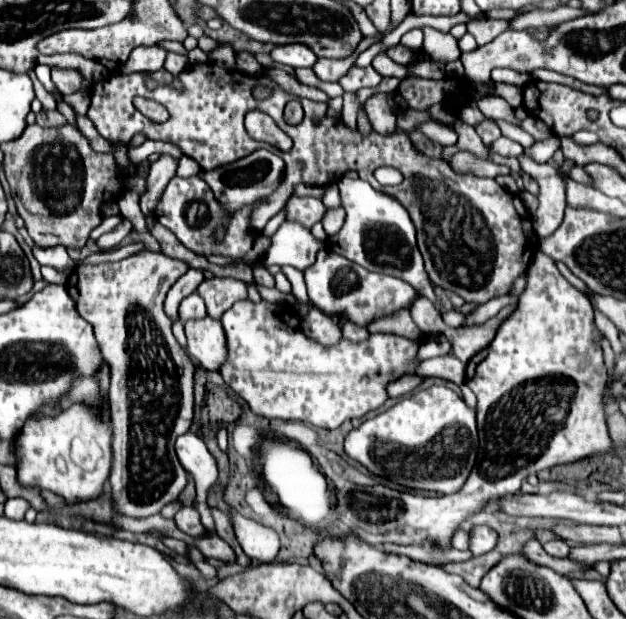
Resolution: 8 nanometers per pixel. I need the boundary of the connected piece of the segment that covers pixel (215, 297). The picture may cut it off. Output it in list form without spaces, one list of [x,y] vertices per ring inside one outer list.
[[[208,278],[198,286],[208,314],[220,318],[234,302],[246,298],[246,282],[236,278]]]

